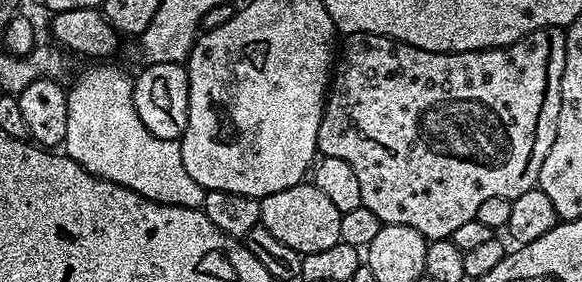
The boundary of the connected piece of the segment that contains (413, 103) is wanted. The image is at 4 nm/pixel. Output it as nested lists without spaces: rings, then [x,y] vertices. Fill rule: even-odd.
[[[537,28],[532,34],[520,38],[517,42],[509,44],[506,48],[481,48],[478,52],[429,52],[428,50],[420,50],[411,44],[405,44],[402,40],[394,40],[391,36],[377,36],[371,32],[351,32],[343,40],[346,41],[340,44],[340,51],[336,56],[336,67],[332,72],[332,83],[326,97],[326,108],[322,112],[322,121],[320,122],[320,130],[318,131],[318,152],[322,156],[344,158],[344,162],[348,162],[348,166],[352,166],[352,170],[356,170],[356,179],[360,182],[362,207],[372,210],[372,214],[376,214],[376,218],[380,218],[383,224],[412,226],[412,230],[420,230],[420,234],[426,237],[427,241],[445,240],[453,237],[456,229],[464,226],[464,222],[475,220],[474,215],[476,214],[476,210],[480,210],[480,205],[486,199],[504,198],[505,200],[512,201],[520,194],[524,194],[529,188],[537,185],[540,166],[544,166],[544,158],[548,158],[548,150],[552,150],[552,142],[556,142],[556,122],[560,118],[560,102],[562,101],[560,98],[560,86],[564,78],[564,62],[566,61],[566,34],[563,29]]]

